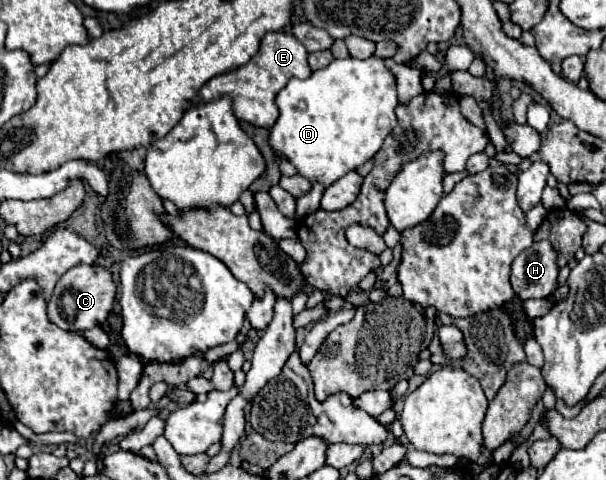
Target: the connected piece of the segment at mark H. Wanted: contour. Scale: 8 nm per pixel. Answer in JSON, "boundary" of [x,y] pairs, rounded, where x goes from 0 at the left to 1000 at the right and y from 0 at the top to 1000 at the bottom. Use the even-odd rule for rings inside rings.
{"boundary":[[[891,500],[848,538],[842,588],[858,625],[904,621],[917,604],[917,575],[917,525],[908,504]]]}

